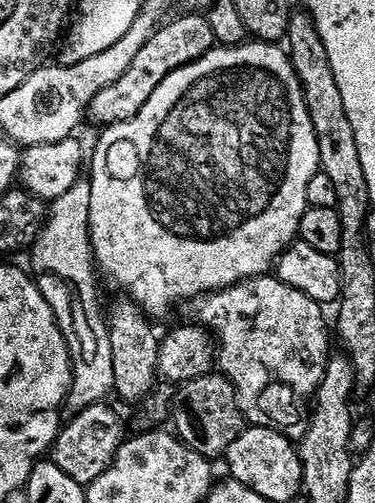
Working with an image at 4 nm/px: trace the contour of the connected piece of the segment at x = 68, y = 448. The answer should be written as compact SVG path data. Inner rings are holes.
M106 401L93 404L81 412L70 415L60 425L55 441L49 447L51 461L65 472L65 476L73 476L73 480L81 483L92 482L113 460L119 443L124 441L123 422L113 407L107 406Z

